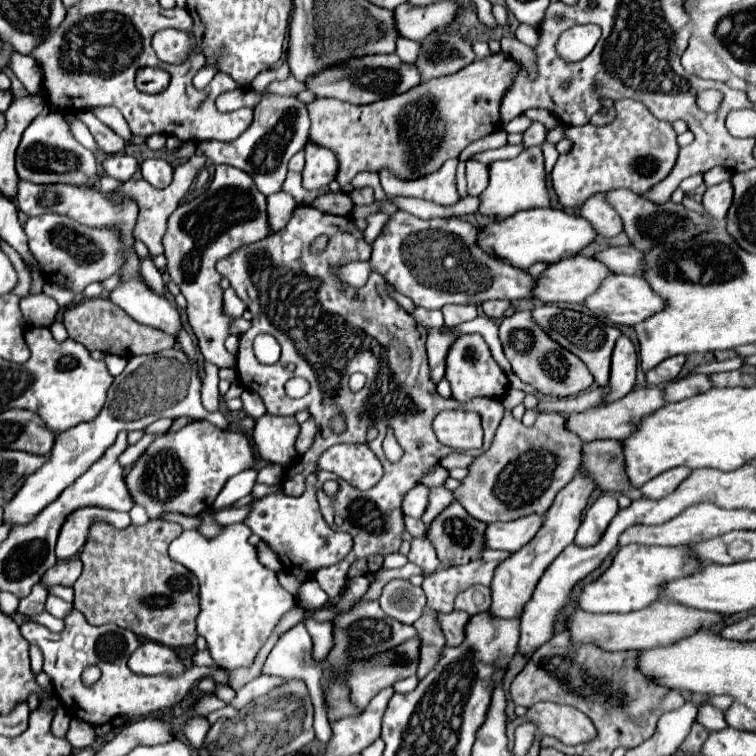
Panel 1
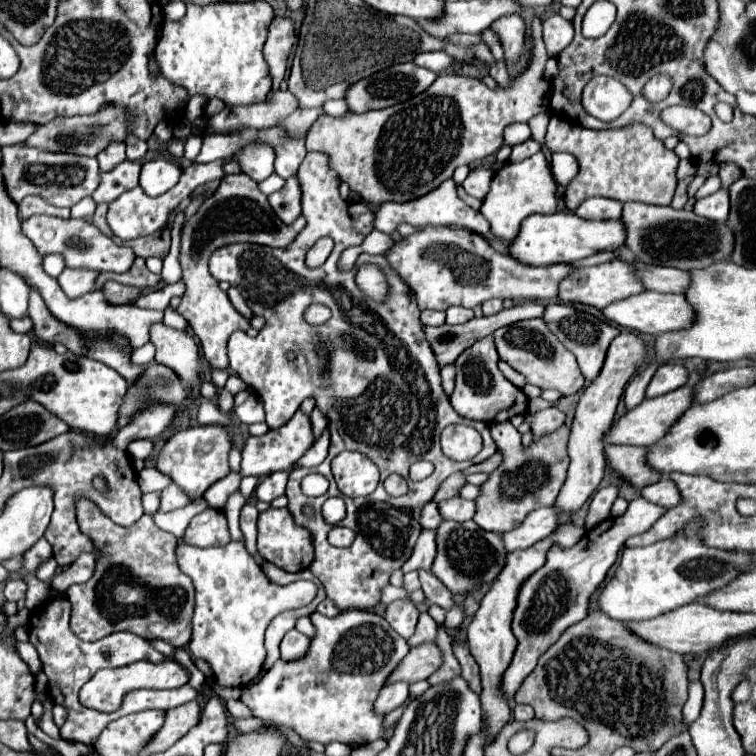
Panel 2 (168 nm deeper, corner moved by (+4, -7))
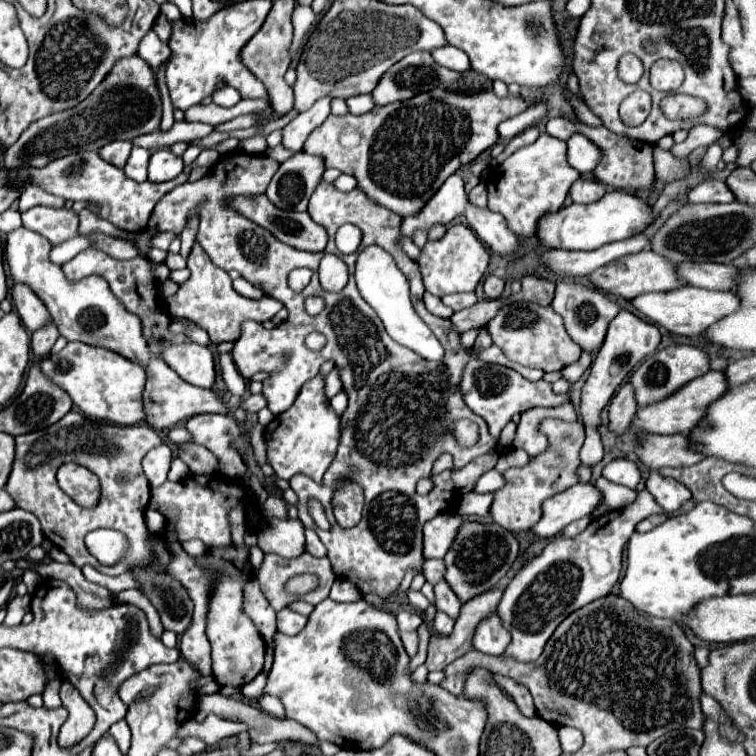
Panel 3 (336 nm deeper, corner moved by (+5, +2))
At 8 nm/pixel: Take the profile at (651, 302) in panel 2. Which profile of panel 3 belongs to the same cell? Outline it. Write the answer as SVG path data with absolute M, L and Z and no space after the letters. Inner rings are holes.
M687 286L687 288L671 290L671 292L641 294L633 300L633 306L649 320L665 326L669 332L675 332L679 336L703 336L711 324L739 310L741 300L735 292L715 292L715 290Z

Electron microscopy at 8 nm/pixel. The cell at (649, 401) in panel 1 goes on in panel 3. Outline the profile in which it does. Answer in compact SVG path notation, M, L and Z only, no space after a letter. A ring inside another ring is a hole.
M707 372L701 378L695 378L693 382L685 384L681 390L677 390L673 396L645 406L637 408L635 420L633 420L633 430L649 430L651 434L689 434L691 428L697 426L699 418L707 414L707 406L715 400L719 400L723 394L727 394L729 386L725 386L725 374L721 372Z

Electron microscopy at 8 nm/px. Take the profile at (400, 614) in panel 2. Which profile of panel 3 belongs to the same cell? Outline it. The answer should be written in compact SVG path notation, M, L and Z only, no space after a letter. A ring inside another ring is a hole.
M401 610L397 614L397 624L399 624L399 630L409 630L409 632L415 632L419 626L421 626L423 618L419 612L413 612L413 610Z

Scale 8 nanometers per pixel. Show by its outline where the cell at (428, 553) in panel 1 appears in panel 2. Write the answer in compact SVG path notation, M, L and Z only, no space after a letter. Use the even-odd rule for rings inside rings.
M418 569L418 575L420 575L422 591L426 593L426 599L428 599L428 603L440 605L442 609L450 609L450 607L454 607L450 591L444 587L444 583L442 583L442 581L440 581L440 579L438 579L438 577L432 573L432 571Z

